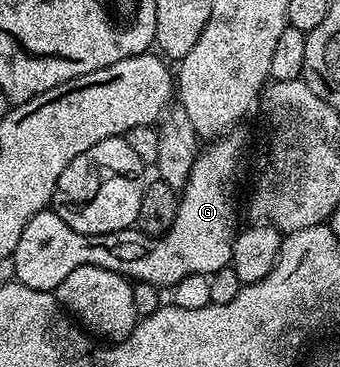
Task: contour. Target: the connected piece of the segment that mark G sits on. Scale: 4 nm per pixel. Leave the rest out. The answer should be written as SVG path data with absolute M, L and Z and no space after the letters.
M227 133L207 142L199 150L192 173L180 192L176 217L163 235L145 235L141 229L78 235L76 229L72 229L72 225L64 222L52 209L36 213L32 227L38 230L38 243L42 246L41 290L57 292L60 281L64 281L72 269L84 265L108 269L131 281L150 283L159 289L173 288L175 283L189 275L212 276L229 267L239 226L234 178L242 159L242 139L234 134Z

